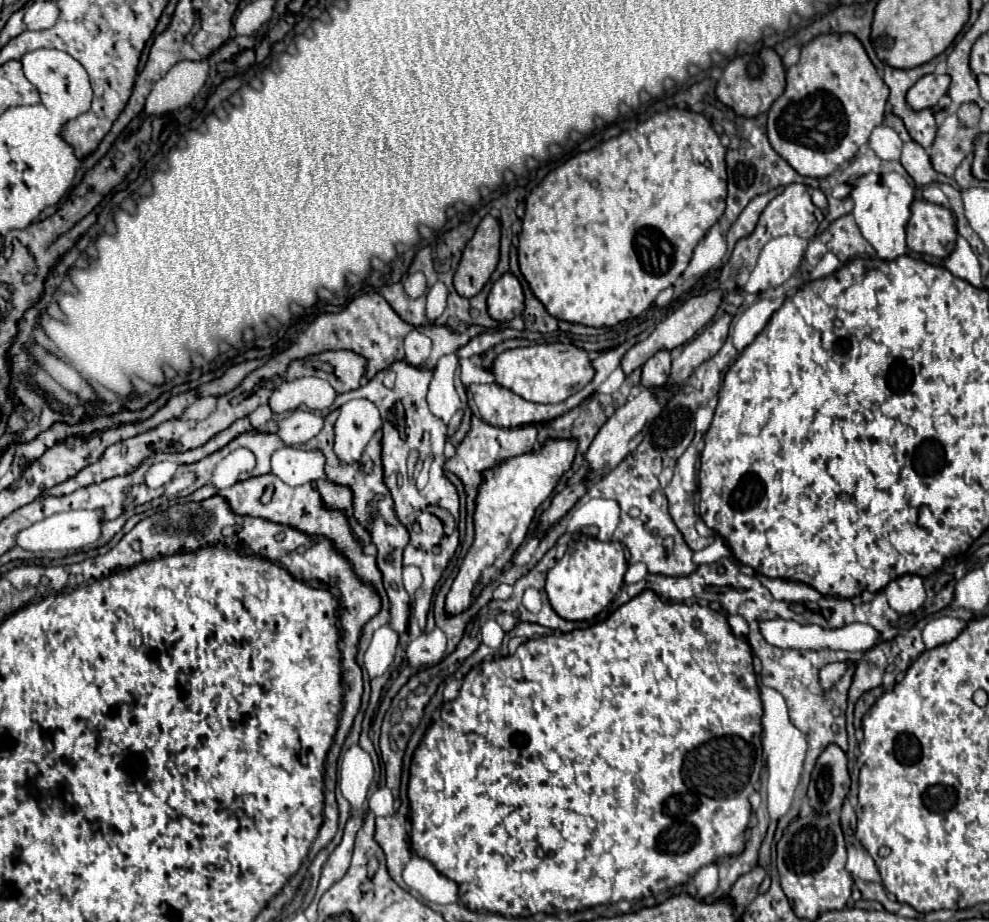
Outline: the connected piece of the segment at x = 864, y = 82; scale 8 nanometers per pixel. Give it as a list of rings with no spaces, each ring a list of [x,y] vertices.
[[[823,34],[823,36],[817,36],[817,38],[813,38],[807,46],[801,48],[801,60],[787,70],[787,86],[785,86],[785,92],[783,92],[783,94],[773,102],[773,106],[769,108],[769,114],[767,114],[767,136],[769,136],[769,142],[771,142],[773,150],[775,150],[783,160],[787,160],[787,164],[789,164],[791,168],[795,168],[801,176],[827,178],[827,176],[833,174],[839,166],[843,166],[845,162],[849,162],[851,158],[855,158],[855,154],[859,152],[859,148],[861,148],[863,144],[867,144],[873,128],[877,128],[877,124],[883,122],[887,96],[889,96],[887,84],[881,80],[881,76],[877,74],[875,66],[873,66],[871,60],[869,60],[867,52],[863,50],[861,42],[859,42],[853,34]]]

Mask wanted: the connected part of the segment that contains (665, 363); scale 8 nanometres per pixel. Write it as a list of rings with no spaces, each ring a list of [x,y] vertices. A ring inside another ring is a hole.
[[[659,350],[655,356],[651,356],[643,366],[641,384],[647,388],[657,388],[665,384],[665,376],[669,376],[671,368],[671,356],[667,350]]]

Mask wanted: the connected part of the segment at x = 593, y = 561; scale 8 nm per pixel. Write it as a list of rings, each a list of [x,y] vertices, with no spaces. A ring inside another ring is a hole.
[[[577,540],[567,548],[565,556],[547,574],[545,592],[553,610],[573,622],[591,620],[601,614],[613,596],[623,586],[623,574],[627,570],[627,560],[621,542],[601,542],[601,540]]]

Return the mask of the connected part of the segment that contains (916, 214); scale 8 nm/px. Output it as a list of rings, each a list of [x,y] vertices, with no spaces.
[[[921,198],[913,200],[911,220],[907,224],[909,250],[945,260],[945,256],[953,252],[953,240],[957,240],[957,236],[957,220],[951,210]]]

